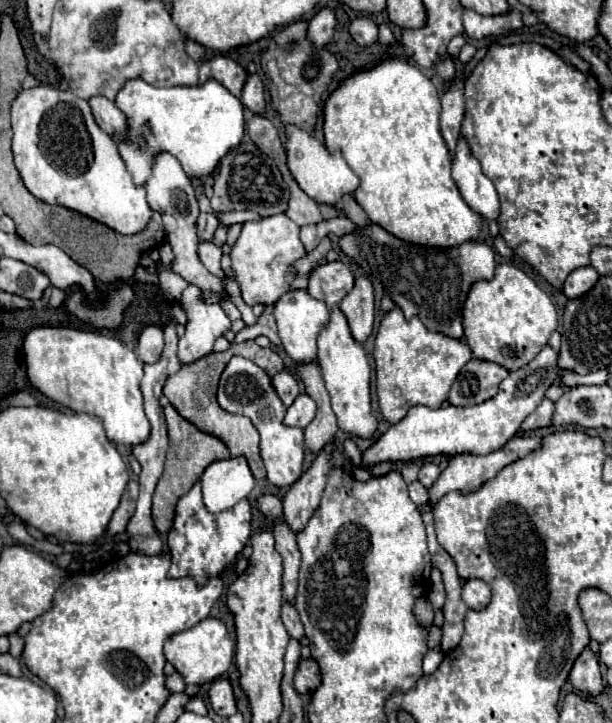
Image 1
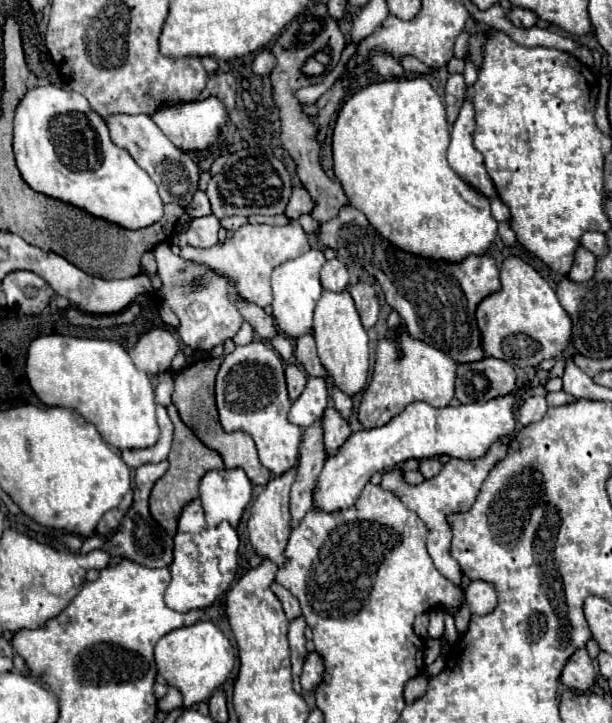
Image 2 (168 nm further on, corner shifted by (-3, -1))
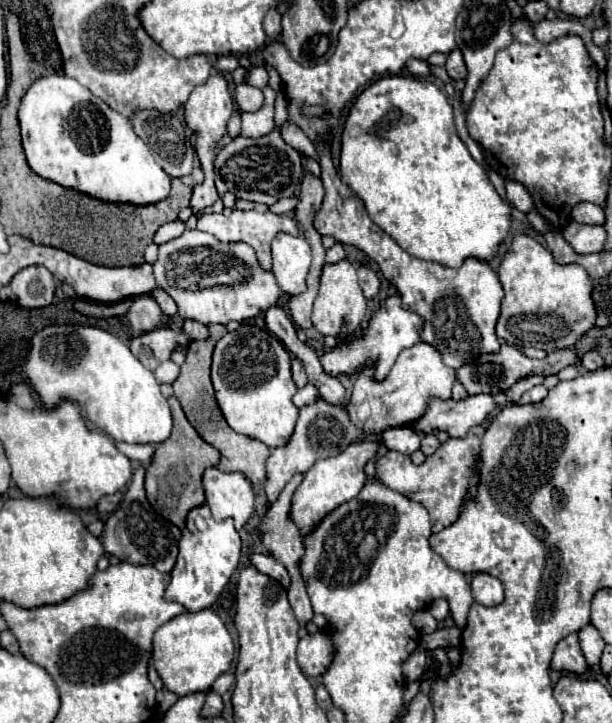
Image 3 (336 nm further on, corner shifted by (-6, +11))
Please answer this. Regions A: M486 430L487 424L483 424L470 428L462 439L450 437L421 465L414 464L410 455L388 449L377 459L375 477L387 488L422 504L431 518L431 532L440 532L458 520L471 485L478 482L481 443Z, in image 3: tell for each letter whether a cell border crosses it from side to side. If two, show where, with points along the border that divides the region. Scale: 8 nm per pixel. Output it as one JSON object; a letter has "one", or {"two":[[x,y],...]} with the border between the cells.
{"A":"one"}

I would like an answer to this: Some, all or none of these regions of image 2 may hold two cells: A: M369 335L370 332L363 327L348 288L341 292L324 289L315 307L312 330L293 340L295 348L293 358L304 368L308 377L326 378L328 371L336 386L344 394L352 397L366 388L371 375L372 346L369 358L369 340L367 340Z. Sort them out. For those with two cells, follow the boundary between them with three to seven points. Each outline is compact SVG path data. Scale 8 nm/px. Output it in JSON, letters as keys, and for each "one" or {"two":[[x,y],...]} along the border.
{"A":{"two":[[312,330],[316,353],[320,359],[320,364],[326,371]]}}

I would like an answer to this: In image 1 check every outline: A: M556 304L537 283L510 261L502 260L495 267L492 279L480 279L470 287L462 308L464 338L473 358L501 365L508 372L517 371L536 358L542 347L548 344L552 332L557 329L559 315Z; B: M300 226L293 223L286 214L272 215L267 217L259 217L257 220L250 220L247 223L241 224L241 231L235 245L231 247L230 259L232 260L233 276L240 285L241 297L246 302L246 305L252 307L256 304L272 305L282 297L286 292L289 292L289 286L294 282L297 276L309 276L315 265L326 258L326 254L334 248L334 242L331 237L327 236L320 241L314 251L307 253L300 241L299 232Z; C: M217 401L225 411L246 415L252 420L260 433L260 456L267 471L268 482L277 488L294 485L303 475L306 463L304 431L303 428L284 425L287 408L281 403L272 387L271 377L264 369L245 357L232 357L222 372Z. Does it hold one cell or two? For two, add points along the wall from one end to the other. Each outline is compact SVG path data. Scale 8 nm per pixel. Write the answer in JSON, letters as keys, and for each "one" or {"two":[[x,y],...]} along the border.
{"A":"one","B":{"two":[[307,254],[290,268],[297,275]]},"C":"one"}

